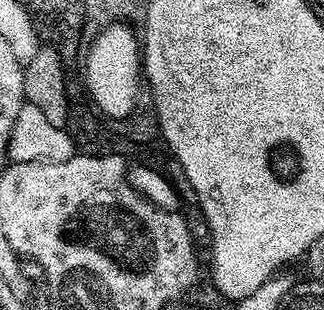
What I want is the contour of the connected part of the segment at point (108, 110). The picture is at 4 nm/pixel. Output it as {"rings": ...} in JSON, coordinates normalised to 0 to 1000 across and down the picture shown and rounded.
{"rings":[[[361,71],[324,87],[275,145],[259,187],[265,190],[265,271],[278,310],[290,323],[284,326],[287,339],[312,371],[364,381],[367,387],[392,384],[410,371],[417,358],[414,342],[426,316],[426,277],[438,271],[438,168],[432,135],[423,113],[417,123],[404,97],[383,84],[389,81]]]}

